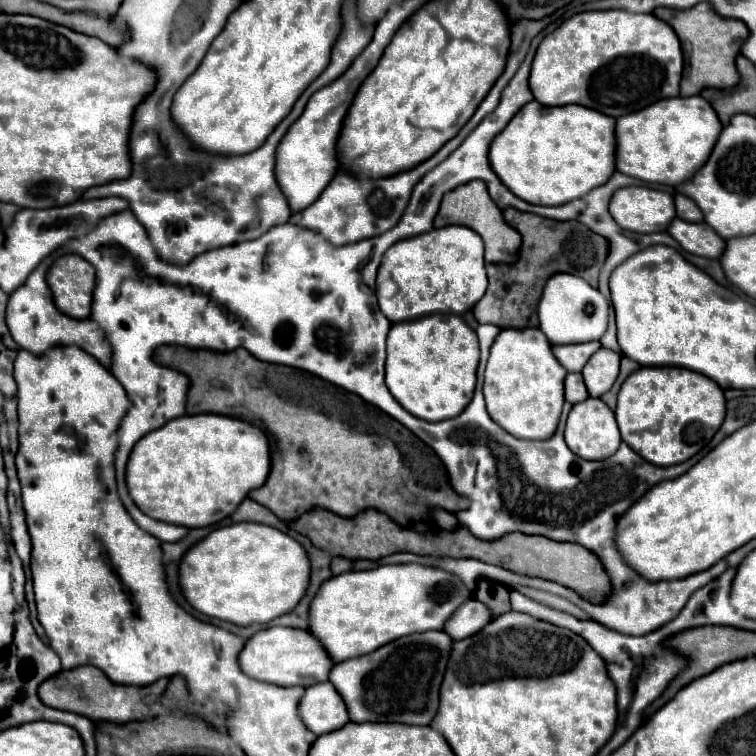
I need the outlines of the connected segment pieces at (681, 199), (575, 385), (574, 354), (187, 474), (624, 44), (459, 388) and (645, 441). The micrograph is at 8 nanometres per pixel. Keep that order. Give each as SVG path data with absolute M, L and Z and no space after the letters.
M676 194L674 200L676 200L678 218L682 218L686 222L702 222L704 220L704 216L702 216L700 208L696 208L694 200L688 200L688 196L682 196L682 194Z
M568 374L566 376L566 400L570 404L584 402L588 398L588 388L584 384L584 378L580 374Z
M584 342L584 344L566 344L566 346L552 346L556 360L568 372L582 372L588 358L600 348L600 342Z
M218 414L170 420L140 438L126 464L132 502L154 520L202 528L230 516L246 494L264 484L270 470L268 438L256 426Z
M628 10L580 12L538 46L530 72L530 90L544 106L580 104L620 118L656 100L676 98L682 64L680 40L664 20Z
M432 314L392 324L386 340L386 386L410 414L440 422L458 416L470 402L476 384L478 336L456 314Z
M640 368L618 392L616 422L622 440L656 466L674 466L700 452L718 432L726 416L724 390L708 376L676 368Z

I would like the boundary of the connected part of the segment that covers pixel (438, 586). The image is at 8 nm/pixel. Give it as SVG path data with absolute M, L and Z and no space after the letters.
M386 564L374 570L344 572L340 576L332 576L330 580L322 582L320 590L316 592L308 610L308 632L322 644L328 658L336 664L348 658L374 652L376 648L414 632L442 630L450 614L468 598L472 598L472 592L456 576L430 566Z

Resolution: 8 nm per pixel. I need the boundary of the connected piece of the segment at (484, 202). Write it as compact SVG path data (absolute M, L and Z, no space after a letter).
M472 180L468 184L462 184L462 186L454 188L452 192L444 194L440 210L434 218L434 228L446 226L446 224L458 224L458 226L466 226L466 228L472 228L474 232L478 232L480 238L484 240L484 248L486 248L484 258L486 258L486 262L512 264L512 262L518 260L518 250L520 250L522 238L512 226L508 226L504 222L500 208L492 202L492 198L486 190L486 184L482 180Z

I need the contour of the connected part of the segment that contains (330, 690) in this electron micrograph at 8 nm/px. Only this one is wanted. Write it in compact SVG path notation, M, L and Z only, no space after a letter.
M330 682L306 688L298 704L298 716L316 736L334 732L348 722L346 706Z

